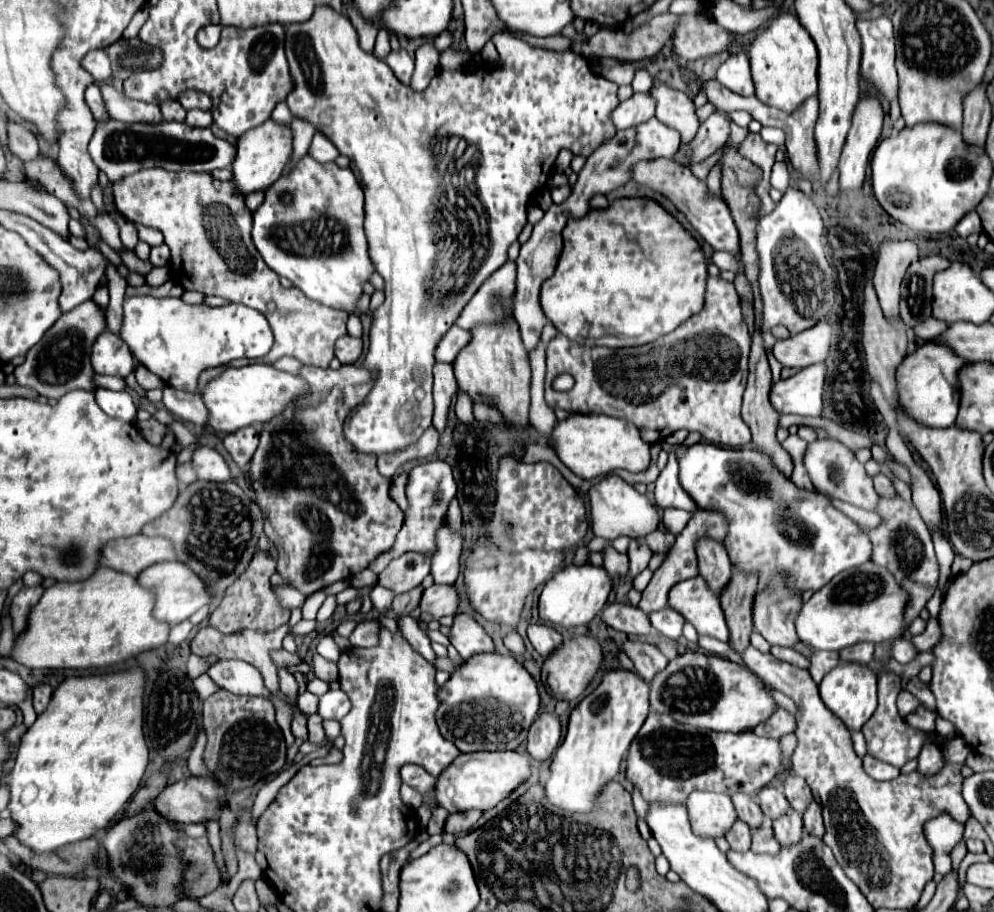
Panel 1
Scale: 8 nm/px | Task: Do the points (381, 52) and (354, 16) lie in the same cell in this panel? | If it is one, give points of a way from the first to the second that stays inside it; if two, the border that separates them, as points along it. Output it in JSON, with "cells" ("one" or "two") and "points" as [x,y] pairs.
{"cells":"two","points":[[374,54],[374,47],[379,28]]}

